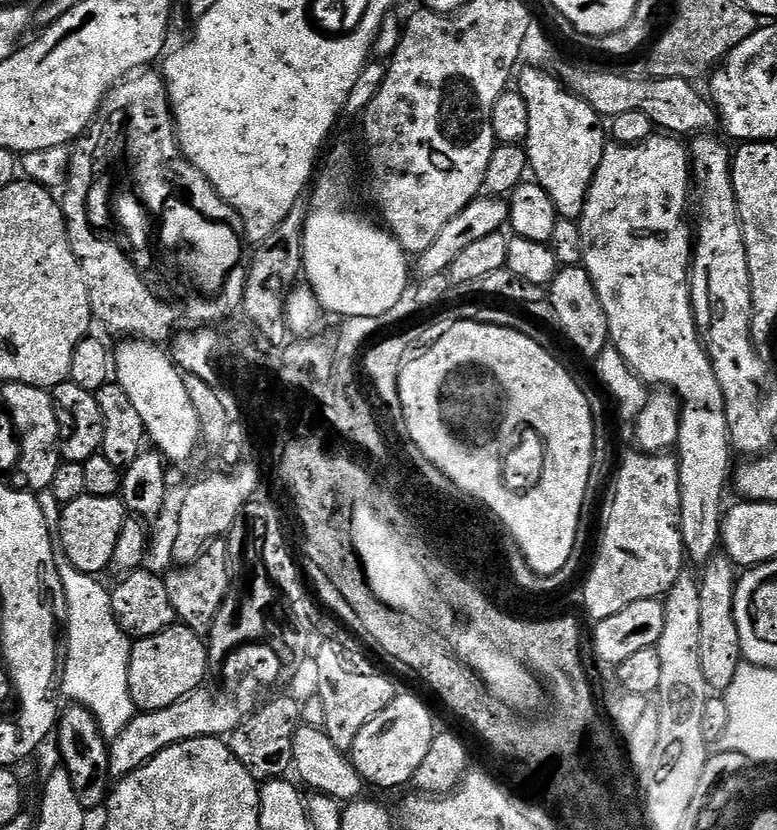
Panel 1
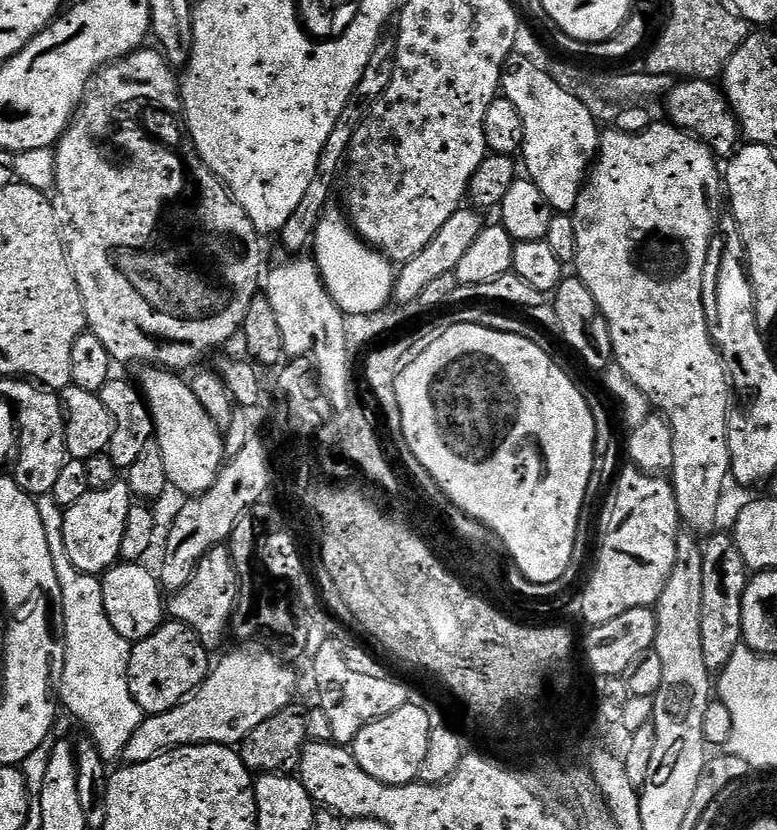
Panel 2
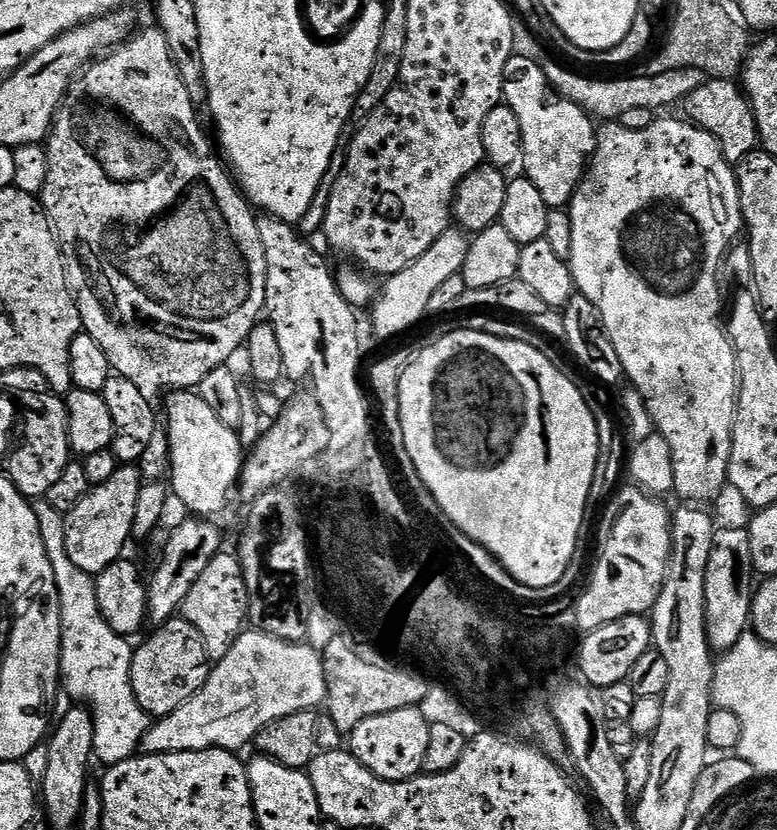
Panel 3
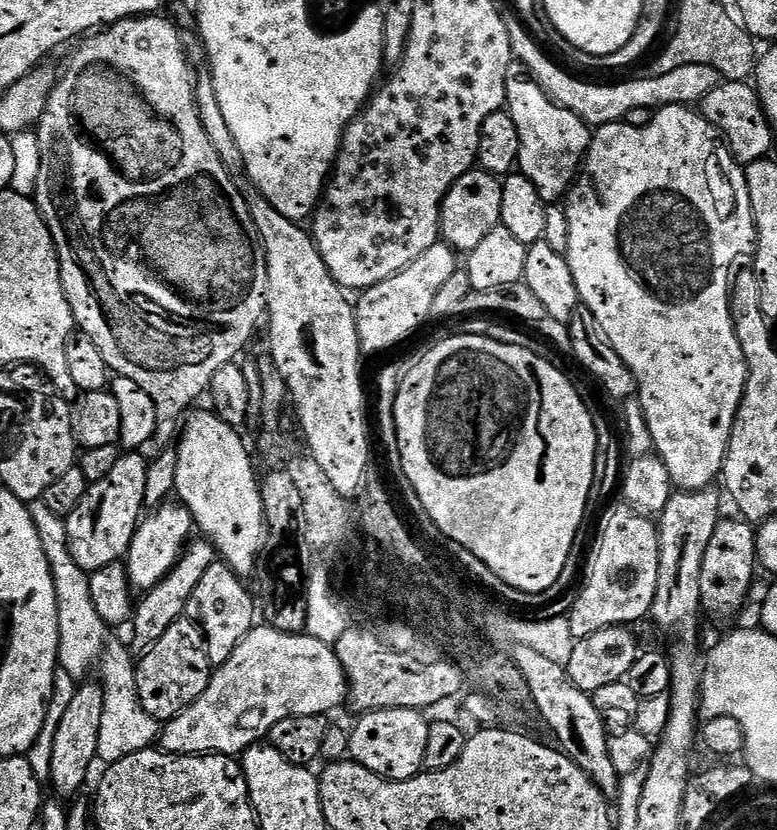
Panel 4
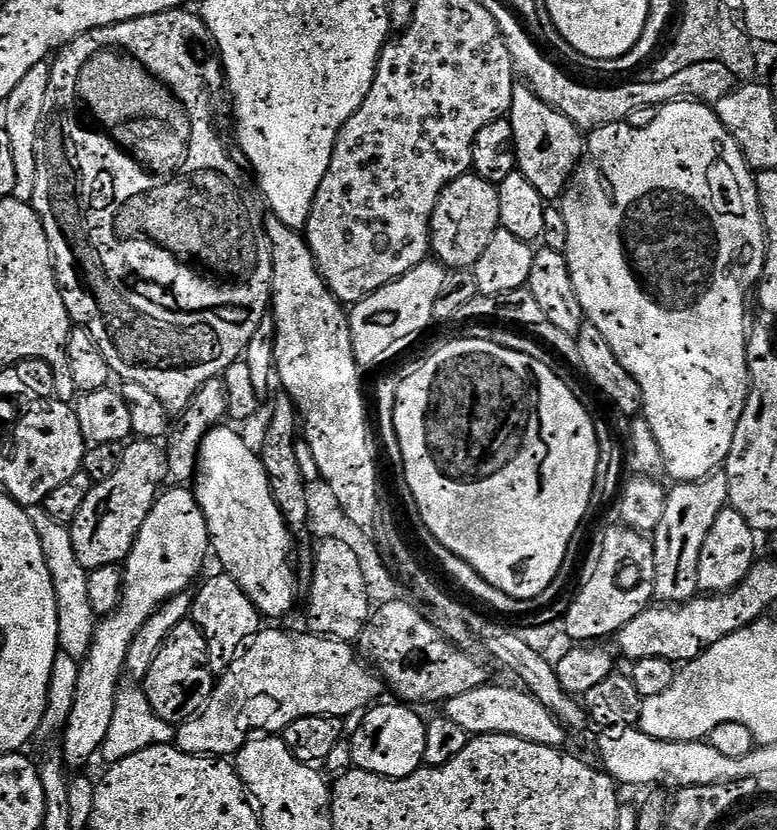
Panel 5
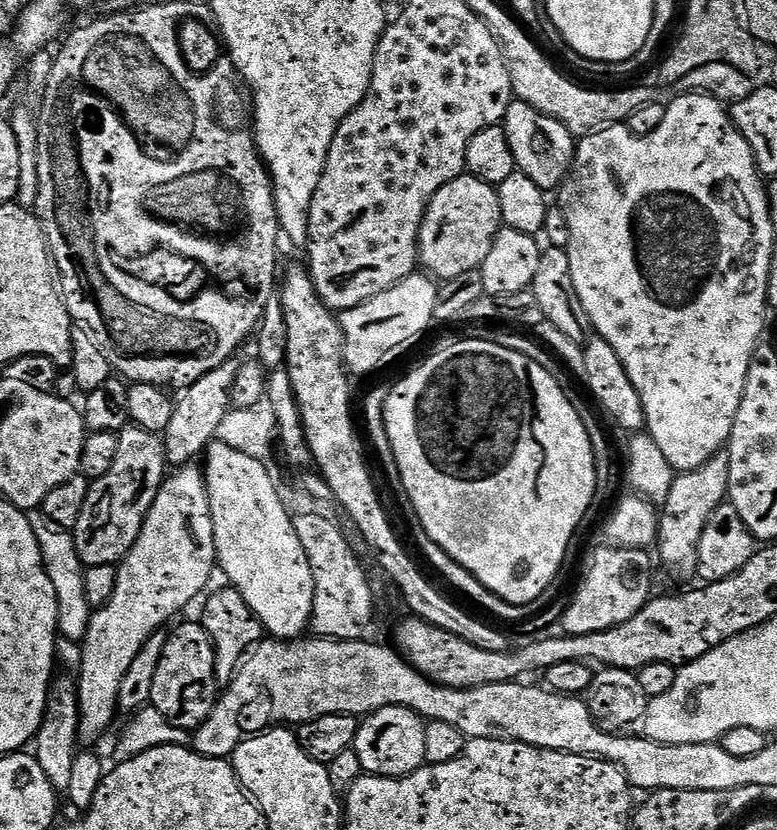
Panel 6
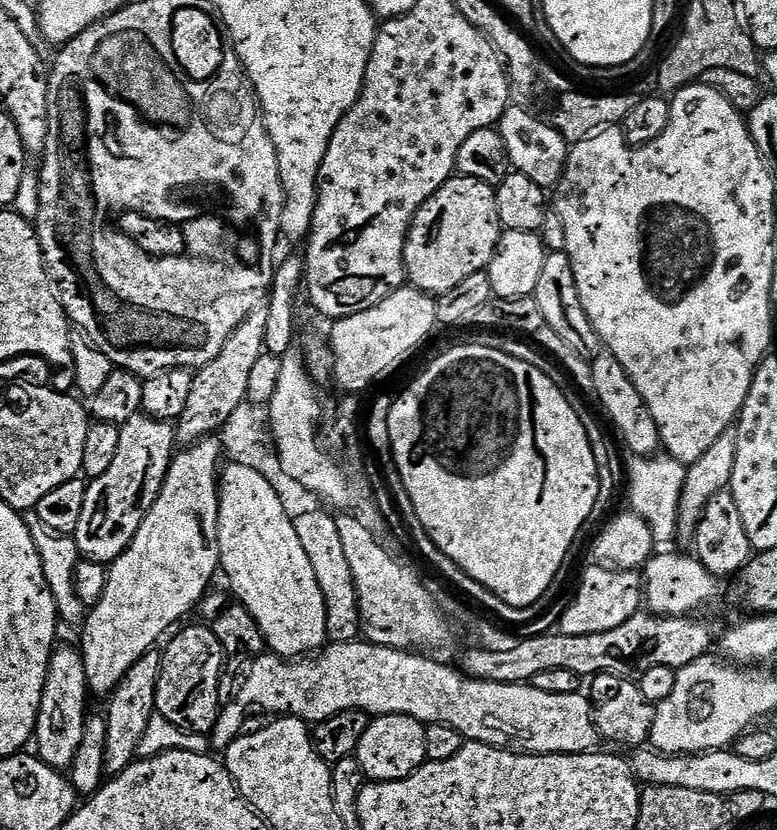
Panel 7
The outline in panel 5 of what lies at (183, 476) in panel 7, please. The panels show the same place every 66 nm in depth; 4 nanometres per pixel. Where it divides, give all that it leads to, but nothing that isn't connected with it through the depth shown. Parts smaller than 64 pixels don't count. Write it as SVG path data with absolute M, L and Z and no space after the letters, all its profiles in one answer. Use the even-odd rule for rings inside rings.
M172 486L167 490L169 492L161 491L157 495L156 505L150 510L146 522L142 522L142 530L138 530L138 538L123 565L124 589L120 595L120 605L97 623L90 650L79 661L80 673L76 676L76 689L72 692L72 705L68 708L68 721L64 724L62 755L69 769L87 769L84 767L95 756L97 759L101 755L106 734L110 734L110 721L114 718L114 702L117 692L122 687L120 676L125 675L124 663L126 650L130 650L130 642L134 642L138 630L142 628L146 618L150 618L150 614L157 612L172 596L189 589L188 583L195 578L204 564L204 559L210 556L210 537L206 518L202 514L200 503L196 501L195 491L188 486Z

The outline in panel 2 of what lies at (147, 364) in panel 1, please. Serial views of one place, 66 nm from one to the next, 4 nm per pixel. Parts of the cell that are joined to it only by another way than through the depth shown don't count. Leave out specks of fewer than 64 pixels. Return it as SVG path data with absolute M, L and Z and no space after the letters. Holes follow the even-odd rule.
M152 366L147 369L142 383L142 395L152 411L154 440L160 443L159 459L165 462L168 482L187 494L210 490L226 463L225 437L216 421L206 414L202 402L194 394L191 383L172 370Z

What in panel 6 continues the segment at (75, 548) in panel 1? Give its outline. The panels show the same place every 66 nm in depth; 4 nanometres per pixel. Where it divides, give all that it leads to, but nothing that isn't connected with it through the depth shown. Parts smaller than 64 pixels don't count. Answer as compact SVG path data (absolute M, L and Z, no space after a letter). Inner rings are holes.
M129 426L123 428L118 435L120 441L114 466L110 466L110 470L102 474L102 478L91 481L86 506L82 506L82 514L74 529L80 560L89 568L119 565L127 556L166 479L164 441L157 433Z

